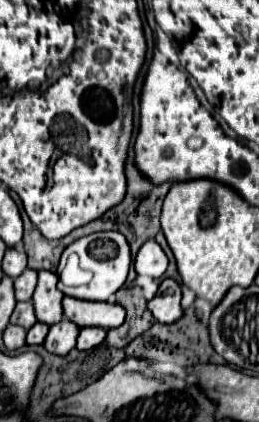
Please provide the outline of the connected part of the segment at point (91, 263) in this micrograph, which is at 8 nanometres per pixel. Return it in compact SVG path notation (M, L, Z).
M97 232L97 234L83 236L65 248L65 254L71 254L71 252L79 254L81 268L91 270L93 280L87 286L77 286L77 288L69 288L69 286L59 284L63 294L73 296L73 298L81 298L81 300L109 300L125 284L129 264L131 264L131 250L129 250L129 244L121 232Z

